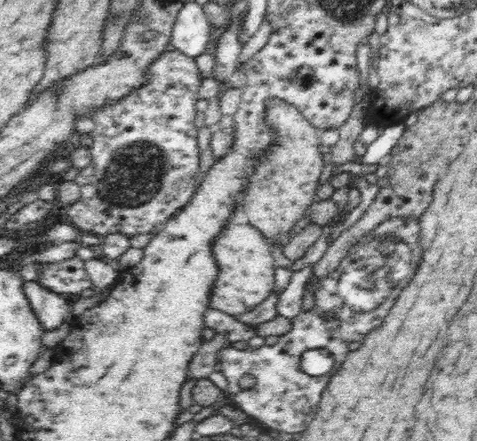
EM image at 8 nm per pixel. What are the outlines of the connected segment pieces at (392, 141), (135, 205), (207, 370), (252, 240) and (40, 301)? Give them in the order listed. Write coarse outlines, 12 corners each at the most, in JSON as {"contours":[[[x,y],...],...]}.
{"contours":[[[403,120],[384,127],[366,146],[361,164],[385,162],[406,129]],[[195,58],[91,115],[64,212],[101,238],[154,232],[195,193]],[[226,332],[205,341],[188,364],[186,380],[214,372],[218,352],[230,346]],[[228,224],[214,242],[210,306],[230,316],[268,300],[270,240]],[[36,281],[23,289],[45,331],[64,323],[67,299]]]}

